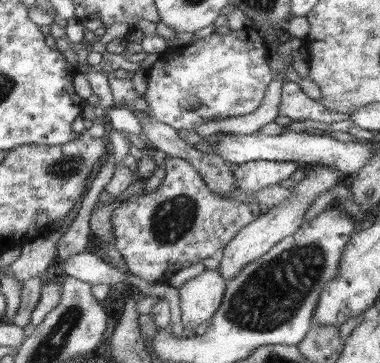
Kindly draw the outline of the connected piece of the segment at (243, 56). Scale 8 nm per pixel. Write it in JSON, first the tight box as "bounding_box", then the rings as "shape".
{"bounding_box":[143,25,273,134],"shape":[[[250,25],[225,36],[214,32],[190,45],[166,49],[147,70],[148,82],[144,99],[149,109],[143,111],[143,118],[165,123],[179,132],[194,130],[199,134],[197,125],[205,121],[223,120],[255,112],[268,96],[266,91],[273,81],[265,46],[264,37]]]}

